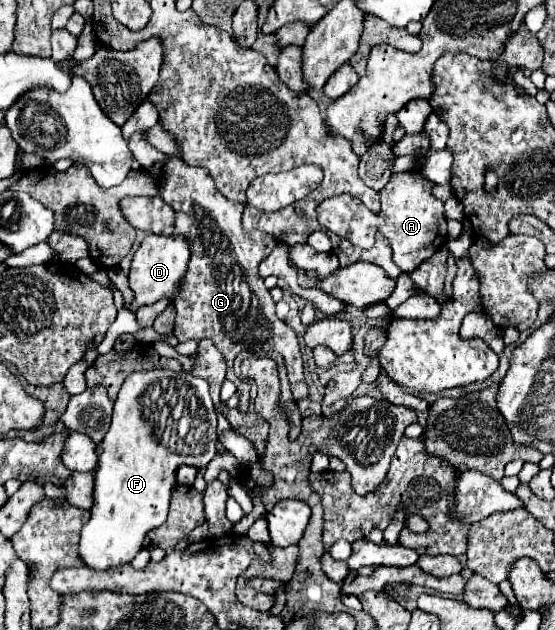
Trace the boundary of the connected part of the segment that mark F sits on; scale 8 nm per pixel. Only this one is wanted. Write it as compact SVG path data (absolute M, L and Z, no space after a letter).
M150 370L134 372L122 384L122 390L114 402L112 426L100 442L98 468L94 472L94 504L90 508L90 522L82 528L80 554L86 566L94 570L106 570L130 562L142 548L144 536L166 522L170 492L176 484L176 470L180 464L188 464L204 470L216 454L216 414L208 412L208 444L196 454L174 454L154 434L150 420L143 417L140 398L147 387L160 382L170 372Z

